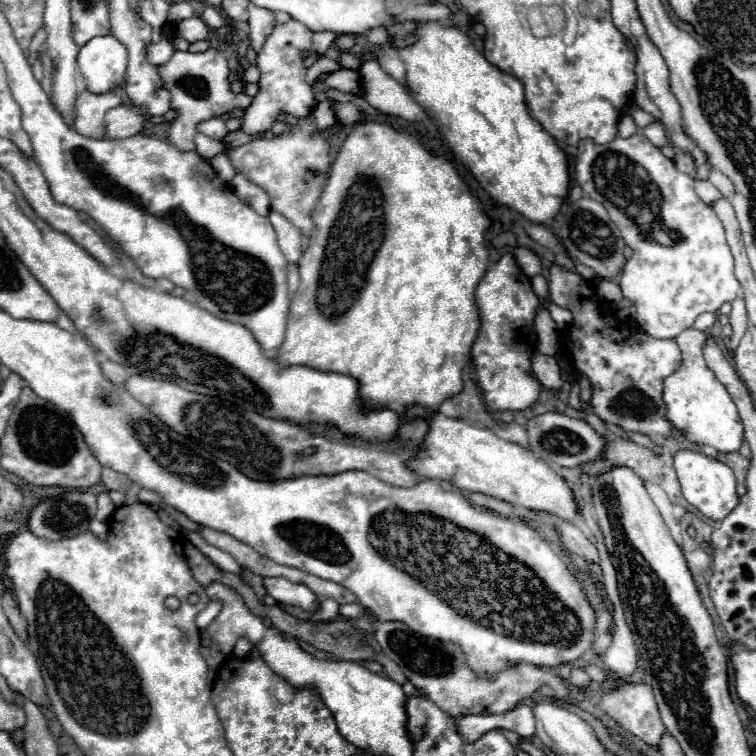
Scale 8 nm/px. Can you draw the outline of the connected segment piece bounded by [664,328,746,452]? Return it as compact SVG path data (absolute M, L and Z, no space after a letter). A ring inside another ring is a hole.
M688 328L676 336L682 350L682 366L664 382L664 400L668 406L666 416L674 424L674 434L683 434L698 446L712 446L716 452L738 452L740 444L744 442L744 422L740 420L738 408L728 396L726 388L706 366L702 356L704 338L706 334L694 328Z

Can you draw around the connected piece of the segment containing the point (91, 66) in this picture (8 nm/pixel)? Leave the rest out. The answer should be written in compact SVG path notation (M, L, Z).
M96 36L86 42L78 52L78 66L86 86L94 94L108 92L124 82L128 64L126 46L114 36Z

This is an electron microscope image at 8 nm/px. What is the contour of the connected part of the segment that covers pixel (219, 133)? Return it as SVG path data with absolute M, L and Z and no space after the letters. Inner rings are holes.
M210 118L210 120L206 120L206 122L200 122L200 124L198 124L198 130L200 130L202 134L206 134L208 138L212 138L212 140L222 140L222 138L228 134L226 124L224 124L222 118Z

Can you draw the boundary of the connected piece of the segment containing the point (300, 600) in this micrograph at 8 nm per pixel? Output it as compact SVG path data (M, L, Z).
M264 578L264 588L276 602L300 606L304 610L318 608L318 596L314 596L314 592L310 592L306 586L294 584L286 578Z

